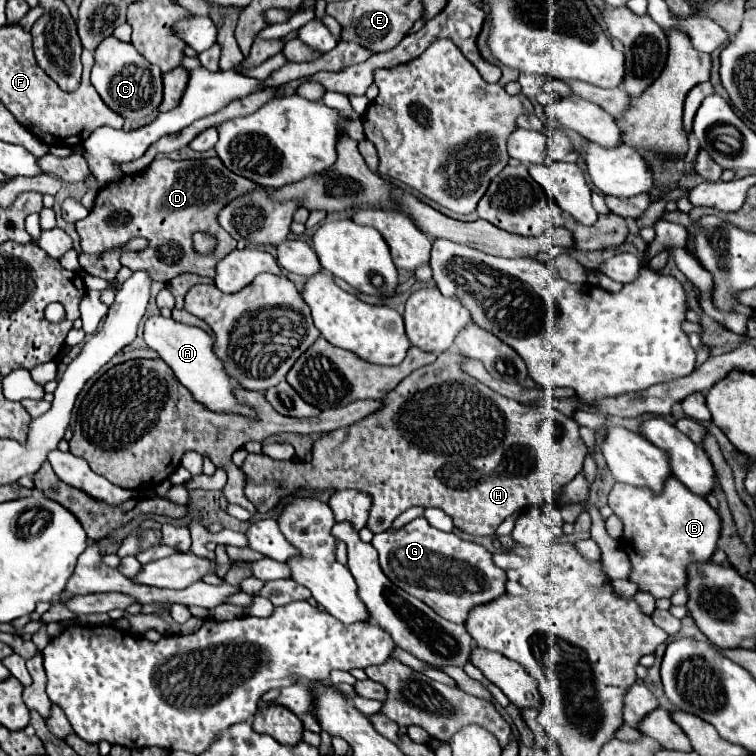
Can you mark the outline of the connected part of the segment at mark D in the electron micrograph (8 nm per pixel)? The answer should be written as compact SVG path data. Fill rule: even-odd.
M215 156L207 160L183 160L155 158L151 166L141 174L125 176L121 182L99 192L93 210L87 218L75 224L81 236L81 248L85 254L103 254L107 250L125 248L131 238L145 238L149 244L145 250L121 252L121 266L129 270L143 270L155 282L169 282L179 274L215 276L215 266L221 258L237 246L237 241L217 222L217 210L233 198L253 190L255 184L233 174ZM193 232L205 232L217 238L217 248L211 254L197 254L193 248Z

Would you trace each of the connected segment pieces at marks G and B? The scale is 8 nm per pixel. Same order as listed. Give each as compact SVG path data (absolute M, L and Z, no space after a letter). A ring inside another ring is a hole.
M415 518L401 530L375 534L371 544L379 552L387 578L449 622L465 624L475 606L489 604L505 594L507 574L493 564L491 554L483 546L461 540L453 532L441 532L429 526L425 518Z
M673 476L665 480L661 494L649 488L615 484L609 494L609 506L625 528L619 544L631 562L629 580L653 598L671 598L677 588L685 586L687 566L693 562L709 562L717 548L721 530L719 514L705 498L697 498L697 494L685 490Z

